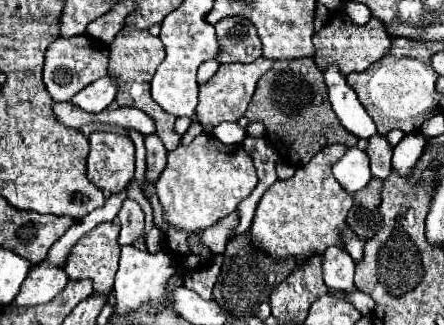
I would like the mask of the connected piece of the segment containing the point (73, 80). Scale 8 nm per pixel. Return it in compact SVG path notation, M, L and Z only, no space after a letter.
M88 35L68 37L68 39L60 37L52 41L46 49L44 83L54 101L70 101L86 85L104 77L106 67L108 67L108 45L102 45L102 41L94 41L94 37Z

